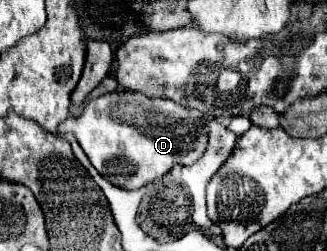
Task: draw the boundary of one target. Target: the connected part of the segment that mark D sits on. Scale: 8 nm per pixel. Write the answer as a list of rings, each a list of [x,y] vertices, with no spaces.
[[[110,92],[104,94],[92,102],[88,102],[84,114],[80,118],[68,118],[64,120],[58,130],[62,134],[72,132],[82,146],[84,154],[92,162],[92,166],[104,176],[108,182],[112,182],[118,188],[124,190],[138,190],[164,174],[168,174],[176,164],[194,164],[208,146],[208,116],[184,108],[176,104],[174,100],[166,98],[148,98],[140,92]]]

